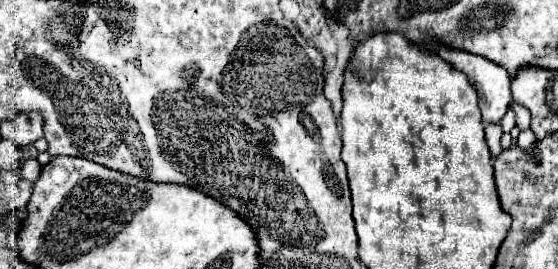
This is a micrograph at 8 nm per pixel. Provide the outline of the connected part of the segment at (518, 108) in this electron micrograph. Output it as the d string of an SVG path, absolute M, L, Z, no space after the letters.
M513 103L513 111L515 111L515 121L517 121L517 127L523 131L523 129L529 129L529 113L527 109L523 109L523 105L517 105Z

